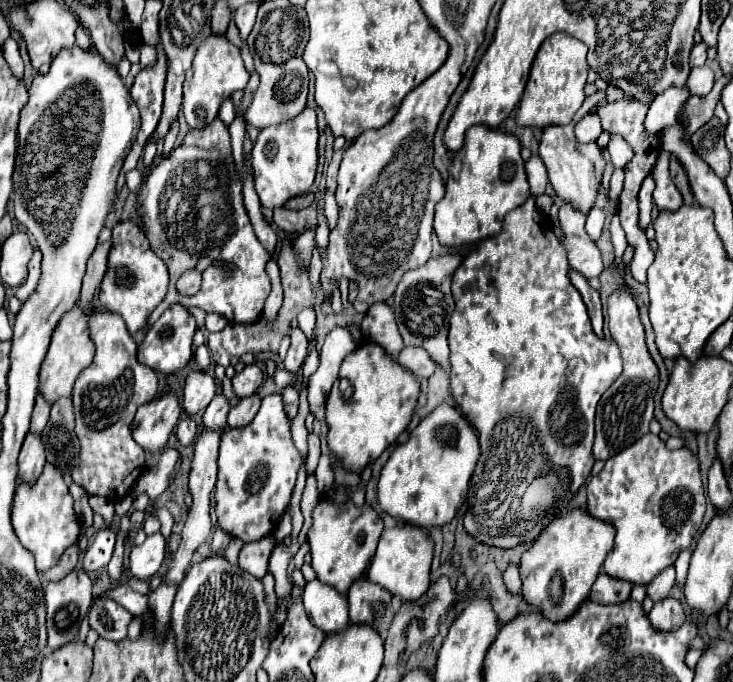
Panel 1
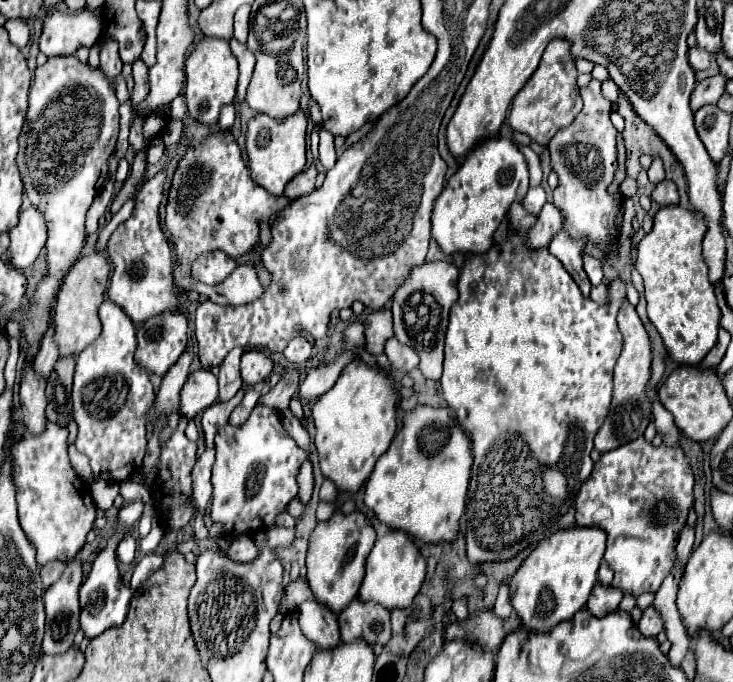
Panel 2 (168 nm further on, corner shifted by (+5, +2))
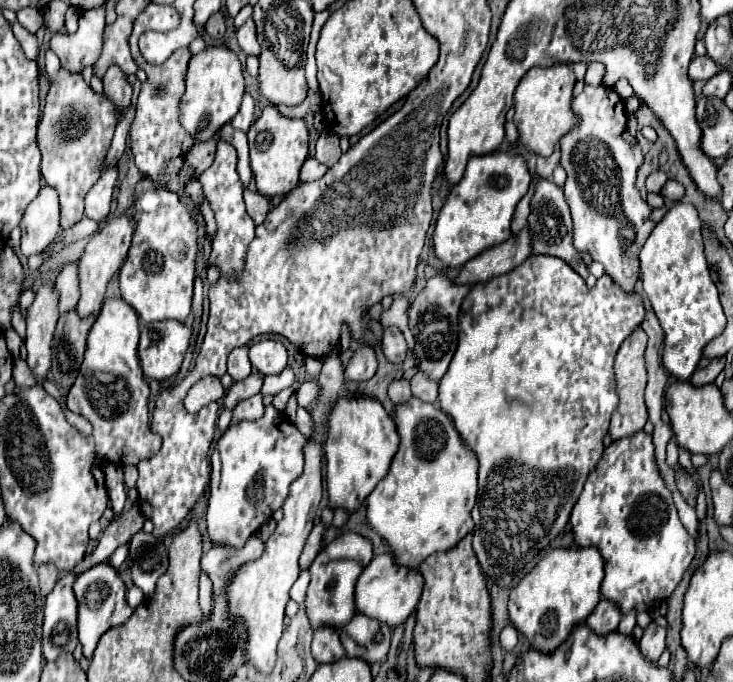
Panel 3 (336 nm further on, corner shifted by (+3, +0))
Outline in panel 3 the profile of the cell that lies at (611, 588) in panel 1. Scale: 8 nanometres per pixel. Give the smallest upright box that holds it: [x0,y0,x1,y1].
[586,598,622,634]

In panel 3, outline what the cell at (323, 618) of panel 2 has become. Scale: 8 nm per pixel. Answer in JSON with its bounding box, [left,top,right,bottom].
[312,626,344,664]

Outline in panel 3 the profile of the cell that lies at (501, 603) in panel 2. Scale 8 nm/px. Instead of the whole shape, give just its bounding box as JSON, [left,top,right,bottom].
[500,624,518,652]

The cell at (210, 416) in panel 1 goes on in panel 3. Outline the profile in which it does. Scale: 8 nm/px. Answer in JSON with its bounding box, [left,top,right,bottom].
[228,346,252,382]

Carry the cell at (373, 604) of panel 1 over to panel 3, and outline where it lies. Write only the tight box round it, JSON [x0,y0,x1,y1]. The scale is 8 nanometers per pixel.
[340,614,392,662]

